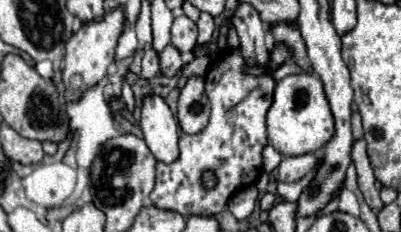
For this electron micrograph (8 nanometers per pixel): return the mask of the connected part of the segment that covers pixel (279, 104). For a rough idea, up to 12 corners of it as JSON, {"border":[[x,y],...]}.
{"border":[[278,81],[266,125],[282,155],[320,151],[334,137],[322,81]]}

